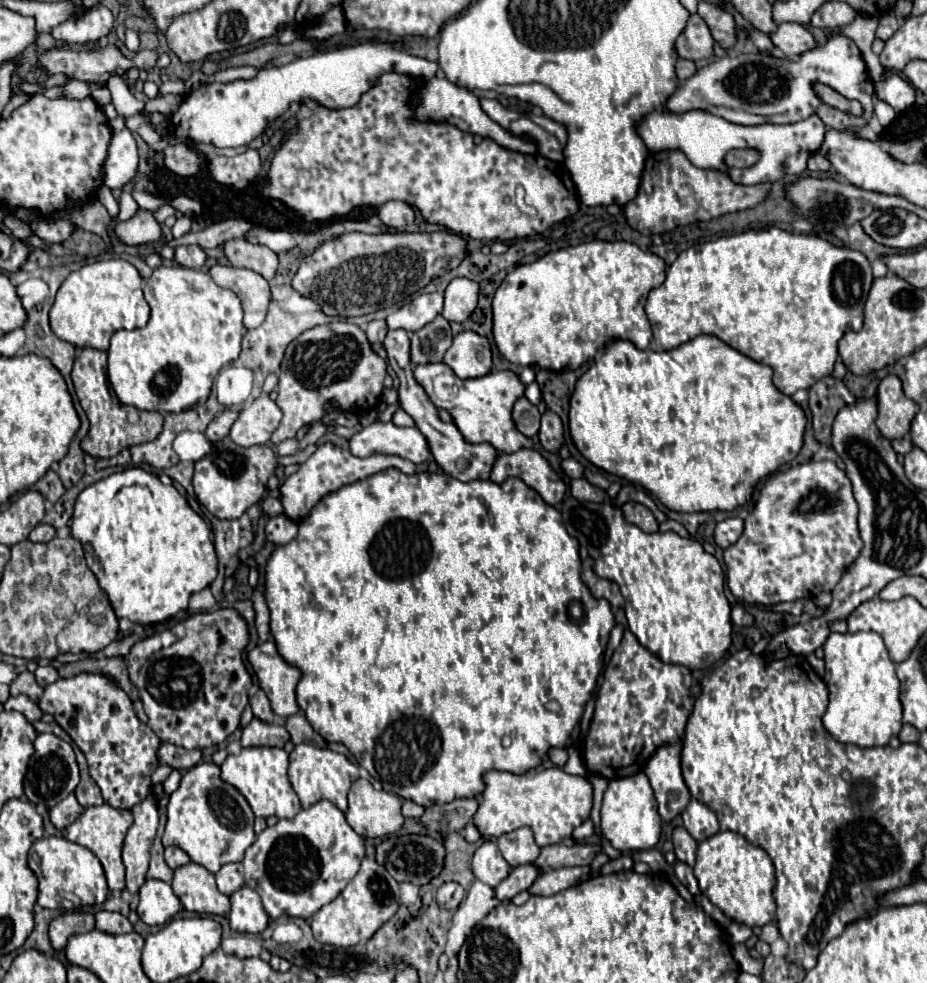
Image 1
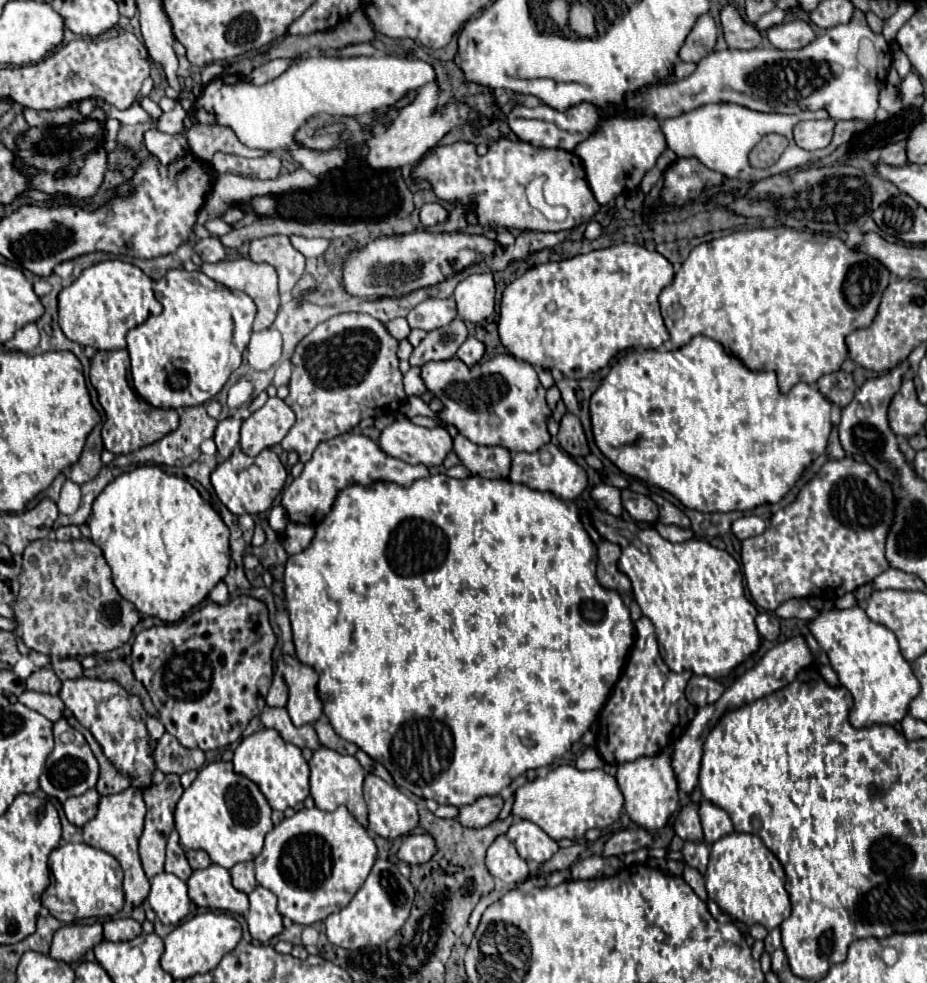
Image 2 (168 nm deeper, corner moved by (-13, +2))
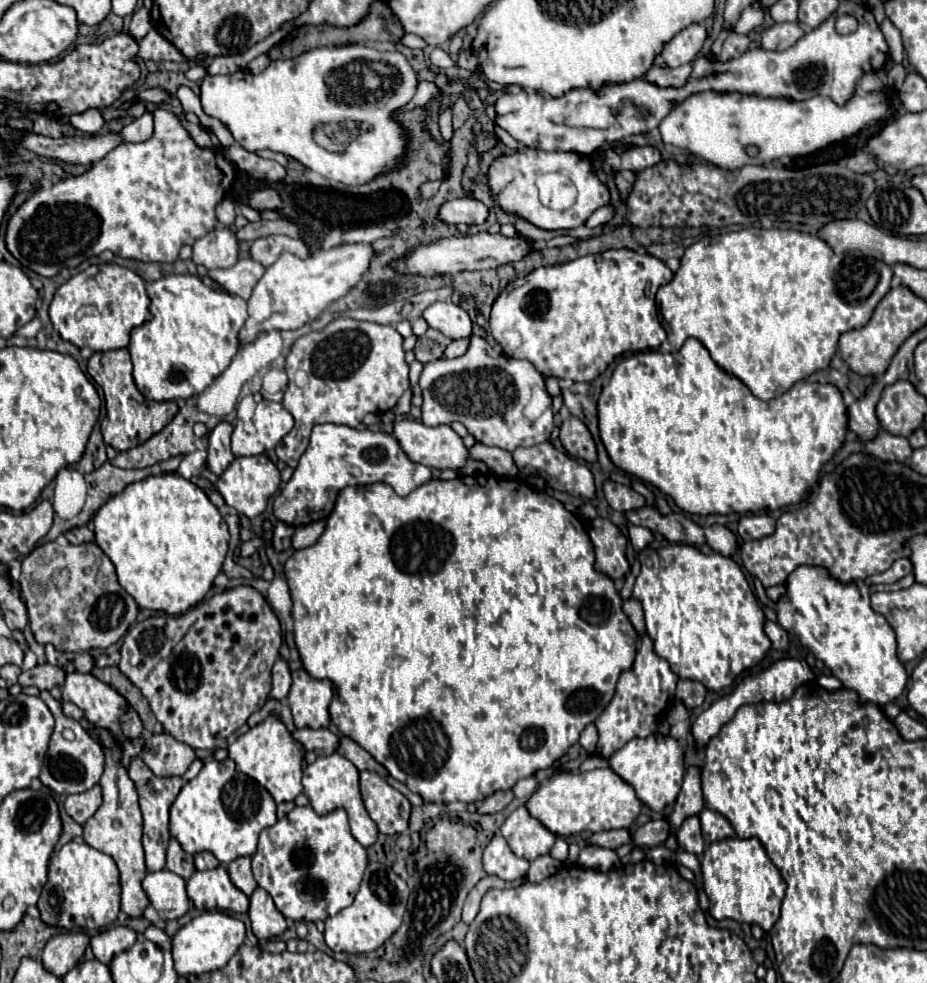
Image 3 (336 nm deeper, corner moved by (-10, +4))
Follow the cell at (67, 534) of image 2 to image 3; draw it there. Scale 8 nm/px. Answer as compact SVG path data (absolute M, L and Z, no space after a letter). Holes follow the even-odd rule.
M79 526L79 528L73 528L69 532L63 534L69 542L73 544L81 544L81 542L91 542L93 540L93 530L89 526Z

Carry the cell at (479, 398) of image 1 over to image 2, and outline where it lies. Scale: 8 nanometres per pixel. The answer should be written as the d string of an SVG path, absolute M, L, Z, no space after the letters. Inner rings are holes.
M512 354L484 356L480 366L466 366L460 358L444 362L428 362L422 366L422 380L444 406L450 410L450 424L478 446L504 446L512 454L536 452L550 442L548 420L552 410L546 404L542 388L532 364Z

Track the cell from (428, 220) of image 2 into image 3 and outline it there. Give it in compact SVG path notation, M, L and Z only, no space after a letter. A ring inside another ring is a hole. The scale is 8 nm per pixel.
M471 198L447 200L439 206L437 218L445 224L483 224L487 218L487 208L479 200Z

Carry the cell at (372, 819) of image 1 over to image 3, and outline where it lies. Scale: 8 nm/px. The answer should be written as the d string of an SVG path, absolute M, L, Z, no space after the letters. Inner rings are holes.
M361 772L361 798L371 820L381 834L401 834L409 830L411 802L391 788L377 772Z

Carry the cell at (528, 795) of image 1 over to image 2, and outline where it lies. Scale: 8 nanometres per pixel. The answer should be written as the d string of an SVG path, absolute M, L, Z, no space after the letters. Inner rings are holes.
M558 766L550 770L546 776L516 788L512 814L534 822L554 840L570 838L580 842L584 840L586 830L590 828L604 830L612 826L620 818L622 808L624 808L624 796L614 776L606 774L604 770L582 772L572 766Z

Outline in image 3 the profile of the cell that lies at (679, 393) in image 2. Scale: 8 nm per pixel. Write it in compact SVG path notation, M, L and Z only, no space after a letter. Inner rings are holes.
M689 338L683 348L679 352L673 352L673 354L663 354L663 352L657 352L657 350L649 350L649 352L637 352L629 358L623 358L611 378L609 378L609 384L603 386L601 394L599 394L599 402L597 402L597 416L599 416L599 434L601 434L601 440L603 440L603 446L611 458L611 462L641 478L643 482L647 484L653 484L655 488L659 488L661 492L669 494L677 506L685 512L691 512L691 514L701 514L701 516L707 516L707 514L745 514L745 512L759 512L759 510L777 510L777 508L783 508L783 506L789 506L789 504L797 504L805 498L805 494L811 490L811 486L815 484L817 480L817 474L821 470L821 466L833 458L833 454L841 448L843 440L845 440L845 432L847 432L847 420L845 420L845 404L843 404L843 398L841 398L841 392L831 386L831 384L813 384L813 382L807 382L807 380L799 380L797 384L793 384L793 388L789 388L783 396L775 398L775 400L759 400L757 396L751 394L751 390L733 374L727 374L709 354L709 350L697 340L697 338Z

